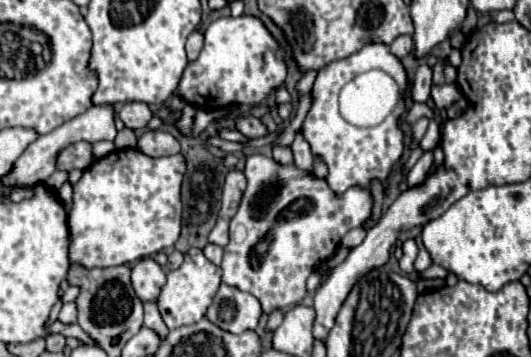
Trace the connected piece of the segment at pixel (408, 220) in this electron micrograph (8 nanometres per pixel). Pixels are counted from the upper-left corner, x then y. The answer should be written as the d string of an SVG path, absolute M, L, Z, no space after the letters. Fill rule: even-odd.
M439 166L433 176L425 178L423 186L409 188L407 192L399 194L397 200L387 208L387 212L383 212L379 222L367 230L365 240L359 246L351 248L347 258L341 264L337 264L331 270L331 274L319 284L317 292L315 292L315 302L313 302L313 308L315 308L315 314L317 314L315 324L313 324L313 336L319 338L319 340L327 338L331 326L335 324L335 316L337 316L341 304L345 302L347 294L351 292L351 286L355 286L355 282L363 274L367 274L371 270L377 270L377 268L381 268L389 262L391 248L393 248L393 244L395 244L395 240L399 238L401 232L411 230L415 226L423 226L423 224L439 218L453 202L461 200L467 192L469 192L469 188L459 180L459 176L453 170L447 170L445 166Z

